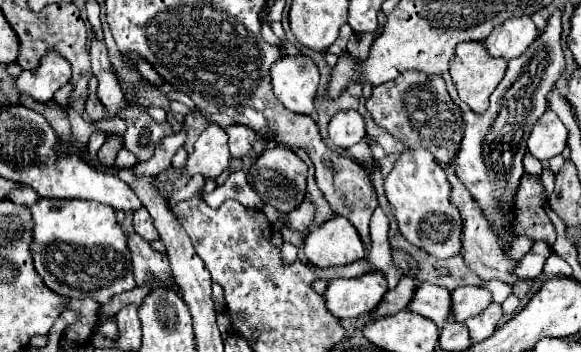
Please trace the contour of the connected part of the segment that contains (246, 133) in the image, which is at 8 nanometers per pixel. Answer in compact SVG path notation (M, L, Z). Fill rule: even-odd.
M230 125L224 129L230 137L230 155L234 159L242 159L244 155L252 155L252 143L256 141L256 133L244 125Z

